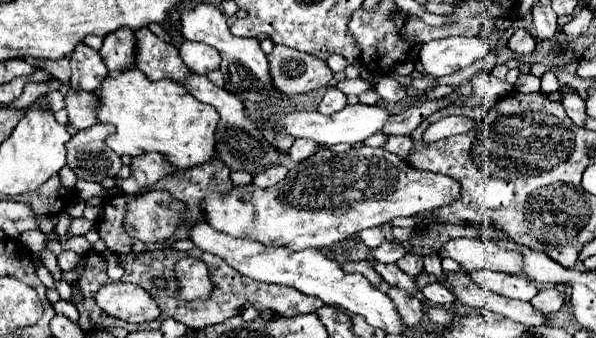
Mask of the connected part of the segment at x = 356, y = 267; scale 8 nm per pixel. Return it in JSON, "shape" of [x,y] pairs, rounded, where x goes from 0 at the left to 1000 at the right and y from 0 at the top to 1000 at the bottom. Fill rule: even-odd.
{"shape":[[[587,772],[587,778],[581,778],[581,784],[574,784],[574,796],[581,802],[581,808],[607,808],[631,855],[638,855],[638,861],[651,861],[654,855],[654,843],[631,808],[631,796],[628,796],[628,778],[624,772]]]}

